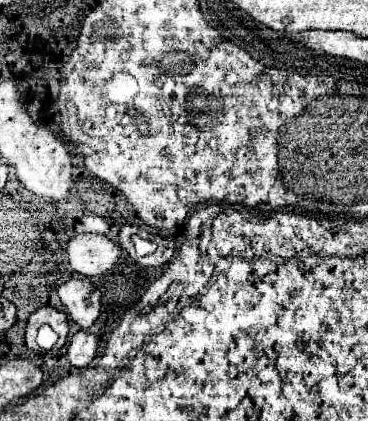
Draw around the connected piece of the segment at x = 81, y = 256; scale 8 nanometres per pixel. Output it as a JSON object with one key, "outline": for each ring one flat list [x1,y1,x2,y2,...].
{"outline":[[76,233,66,243,66,257,76,273,94,277,108,271,118,261,120,247,104,235]]}

